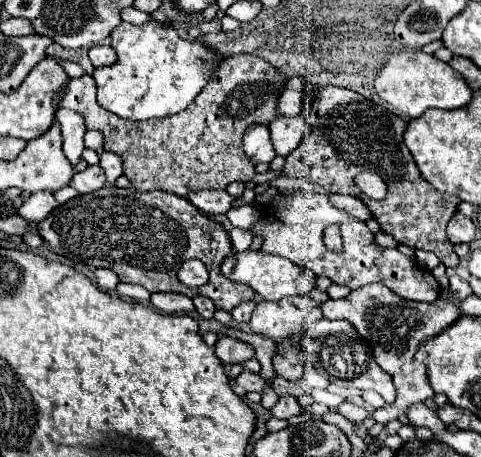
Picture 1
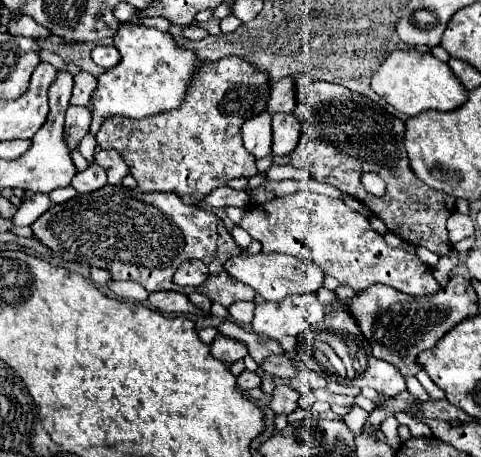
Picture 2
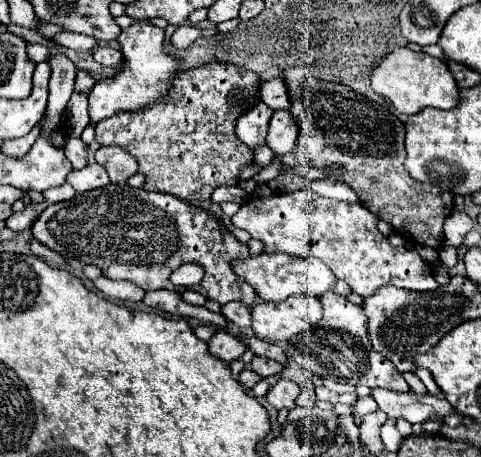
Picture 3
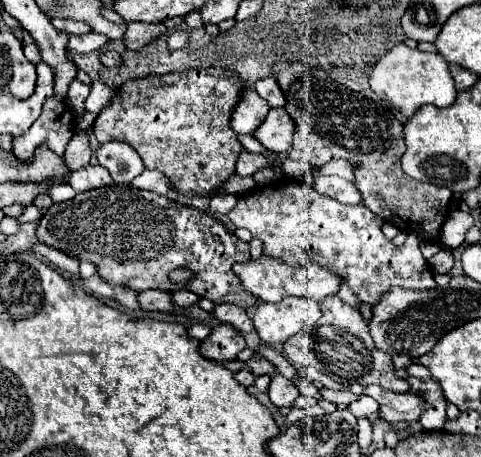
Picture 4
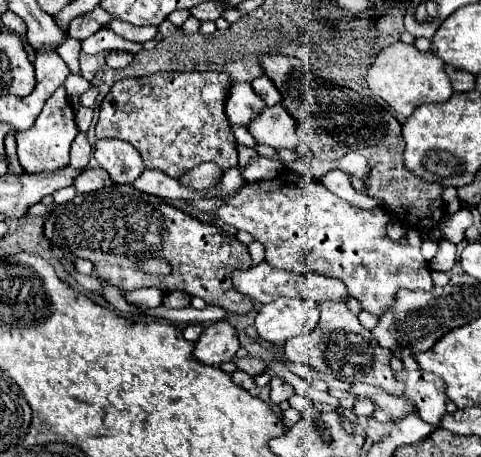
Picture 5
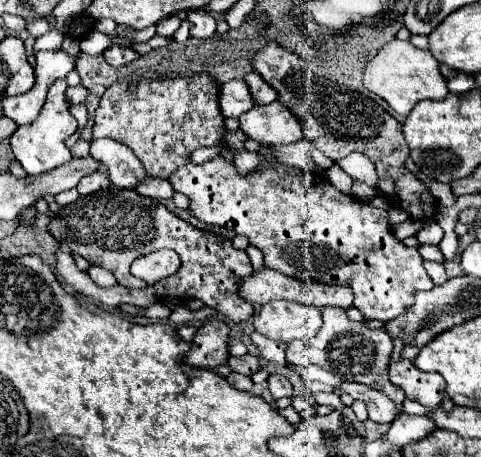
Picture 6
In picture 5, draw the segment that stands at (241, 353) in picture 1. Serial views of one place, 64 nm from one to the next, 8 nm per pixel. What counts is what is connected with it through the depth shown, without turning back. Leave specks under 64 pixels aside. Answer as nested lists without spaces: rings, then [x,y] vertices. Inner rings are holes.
[[[218,320],[202,330],[192,356],[202,364],[220,366],[222,362],[230,362],[238,348],[240,342],[236,338],[234,326],[230,326],[230,322],[226,320]]]

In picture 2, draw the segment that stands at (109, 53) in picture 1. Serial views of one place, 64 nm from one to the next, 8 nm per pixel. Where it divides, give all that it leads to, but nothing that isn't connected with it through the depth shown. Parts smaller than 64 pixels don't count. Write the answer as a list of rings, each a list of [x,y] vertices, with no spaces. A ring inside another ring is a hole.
[[[94,46],[92,60],[102,68],[114,68],[120,62],[120,52],[114,46]]]

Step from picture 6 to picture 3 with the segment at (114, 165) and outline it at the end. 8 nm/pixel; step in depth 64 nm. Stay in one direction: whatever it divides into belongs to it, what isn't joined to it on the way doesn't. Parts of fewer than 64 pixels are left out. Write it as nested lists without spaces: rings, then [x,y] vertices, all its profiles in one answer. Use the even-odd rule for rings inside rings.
[[[102,146],[96,152],[96,162],[106,168],[112,184],[126,182],[138,172],[136,158],[120,146]]]

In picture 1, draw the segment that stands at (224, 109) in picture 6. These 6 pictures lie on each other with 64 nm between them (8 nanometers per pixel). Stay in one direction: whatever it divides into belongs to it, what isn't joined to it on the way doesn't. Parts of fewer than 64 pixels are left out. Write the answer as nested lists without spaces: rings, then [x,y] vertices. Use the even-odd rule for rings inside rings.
[[[252,124],[244,132],[244,152],[254,164],[260,162],[272,162],[276,152],[270,142],[270,130],[268,124]]]

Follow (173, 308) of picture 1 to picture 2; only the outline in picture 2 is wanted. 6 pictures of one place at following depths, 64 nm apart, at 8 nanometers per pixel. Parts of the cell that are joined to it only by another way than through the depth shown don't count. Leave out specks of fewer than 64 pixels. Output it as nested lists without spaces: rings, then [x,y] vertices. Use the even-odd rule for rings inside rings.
[[[154,292],[148,296],[148,302],[154,308],[158,308],[162,312],[170,312],[170,314],[196,314],[196,316],[204,316],[204,318],[210,316],[210,314],[204,314],[194,304],[190,304],[190,300],[180,292]]]

